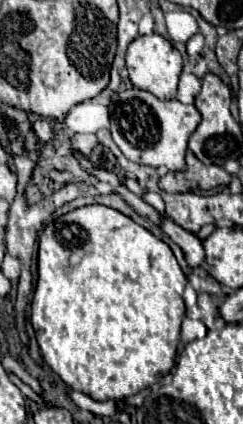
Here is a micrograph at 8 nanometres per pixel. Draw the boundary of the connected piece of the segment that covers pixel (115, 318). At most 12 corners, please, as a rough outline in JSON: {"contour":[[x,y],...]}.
{"contour":[[90,204],[40,234],[32,328],[94,400],[174,366],[186,275]]}

